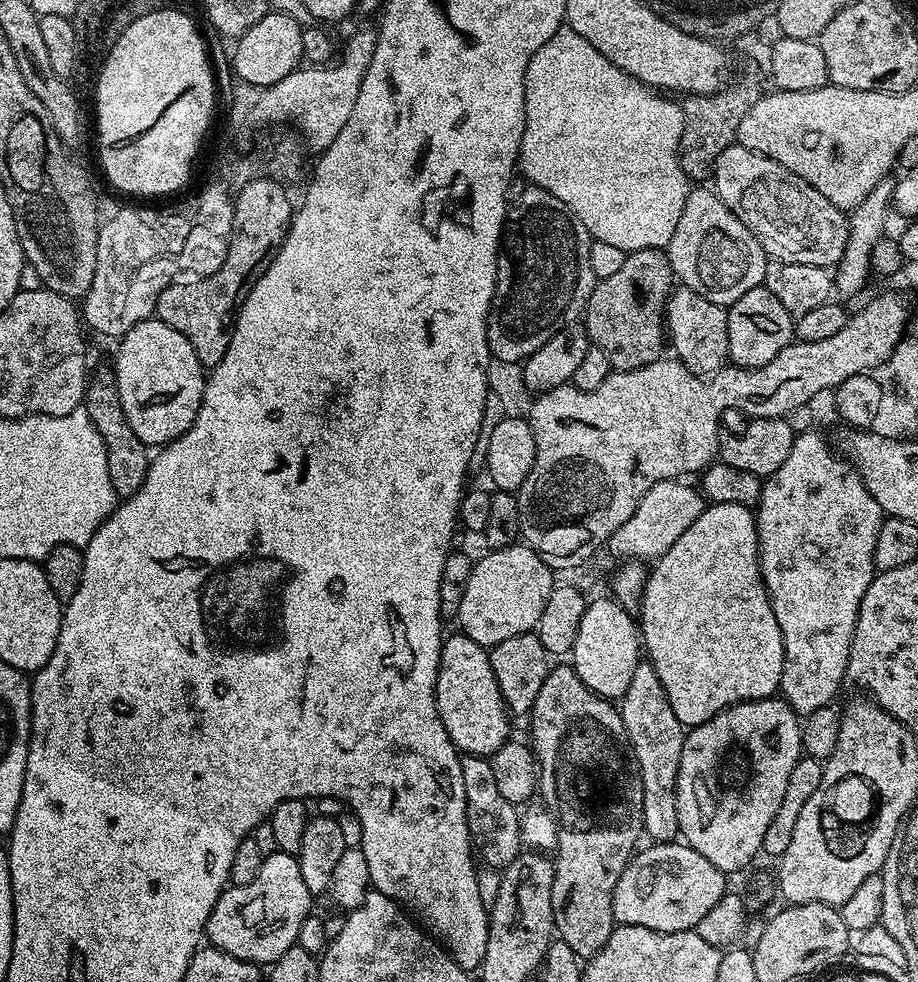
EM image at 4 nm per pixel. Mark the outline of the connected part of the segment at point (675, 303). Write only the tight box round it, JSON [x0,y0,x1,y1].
[664,286,730,377]

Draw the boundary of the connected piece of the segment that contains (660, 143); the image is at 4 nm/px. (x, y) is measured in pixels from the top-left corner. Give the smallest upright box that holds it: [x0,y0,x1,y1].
[518,27,690,254]

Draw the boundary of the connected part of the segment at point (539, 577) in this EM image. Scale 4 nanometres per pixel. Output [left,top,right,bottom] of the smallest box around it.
[458,542,554,648]

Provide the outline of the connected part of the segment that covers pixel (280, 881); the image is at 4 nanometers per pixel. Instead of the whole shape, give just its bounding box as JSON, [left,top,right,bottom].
[204,850,313,966]

